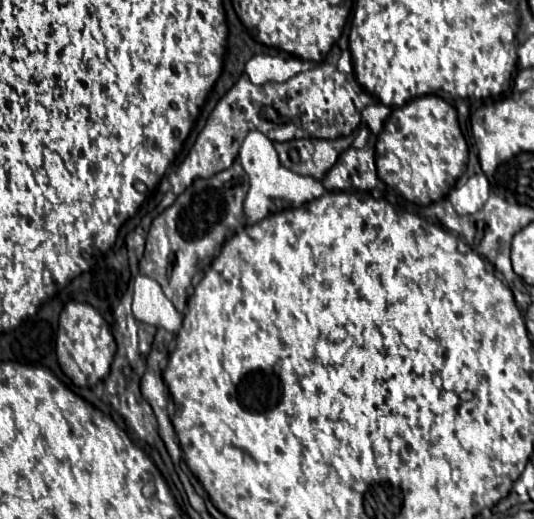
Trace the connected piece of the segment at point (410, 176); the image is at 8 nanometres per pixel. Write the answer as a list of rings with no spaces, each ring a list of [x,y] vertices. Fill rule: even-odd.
[[[423,95],[403,107],[393,109],[383,125],[383,131],[377,135],[375,161],[379,177],[389,187],[399,191],[407,201],[413,201],[417,205],[429,205],[429,201],[439,201],[447,197],[449,189],[455,185],[467,165],[467,143],[457,123],[457,111],[453,109],[453,105],[449,105],[437,95]]]

